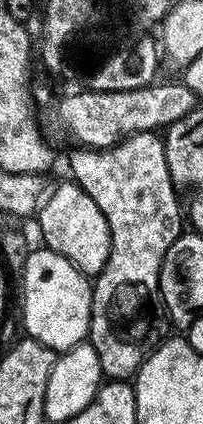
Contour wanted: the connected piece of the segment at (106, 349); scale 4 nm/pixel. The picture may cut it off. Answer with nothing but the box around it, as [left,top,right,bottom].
[68,132,182,382]

